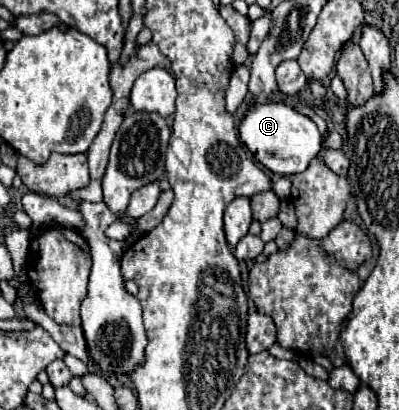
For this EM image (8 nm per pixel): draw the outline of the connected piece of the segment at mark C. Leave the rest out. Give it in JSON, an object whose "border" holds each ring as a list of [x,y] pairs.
{"border":[[[286,103],[252,105],[240,123],[240,139],[254,157],[276,175],[302,173],[322,149],[322,135],[316,123]]]}

